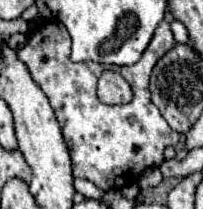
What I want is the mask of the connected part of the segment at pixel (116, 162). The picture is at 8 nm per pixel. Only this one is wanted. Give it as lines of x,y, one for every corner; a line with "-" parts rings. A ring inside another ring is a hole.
58,20
44,22
28,34
26,44
18,50
18,60
22,60
32,76
32,80
42,88
50,106
56,112
64,140
72,152
72,172
96,184
102,190
120,190
128,184
140,180
148,168
156,168
164,162
164,148
178,146
180,134
174,132
158,108
150,100
148,80
154,64
174,46
174,34
168,22
160,22
154,32
152,42
144,50
142,58
132,66
104,66
94,62
72,62
70,60
70,34
-
104,70
116,70
130,78
134,90
134,100
126,106
106,106
96,96
96,82

